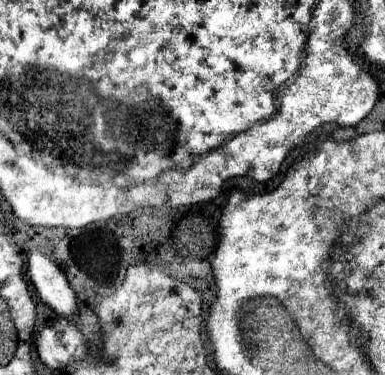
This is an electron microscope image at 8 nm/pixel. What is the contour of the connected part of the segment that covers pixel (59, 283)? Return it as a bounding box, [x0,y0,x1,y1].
[27,251,79,317]

